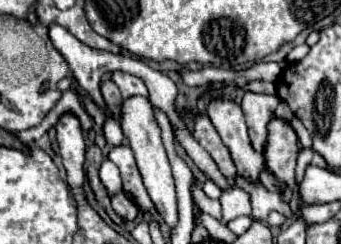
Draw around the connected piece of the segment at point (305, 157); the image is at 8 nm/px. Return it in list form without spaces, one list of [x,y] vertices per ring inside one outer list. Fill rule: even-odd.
[[[301,150],[299,152],[299,160],[297,160],[297,182],[303,180],[303,174],[305,174],[305,168],[311,164],[311,156],[313,156],[313,150]]]

